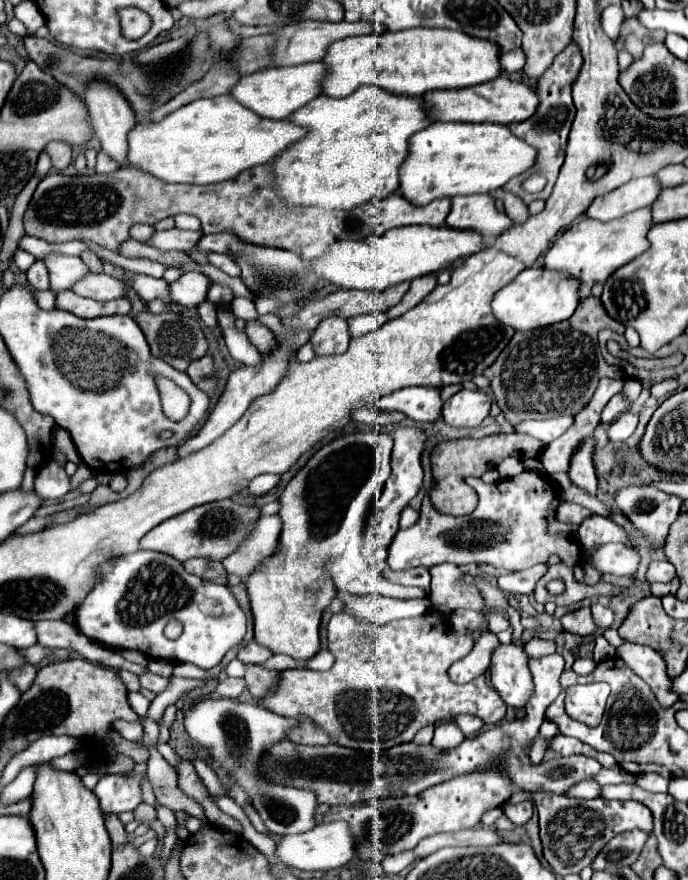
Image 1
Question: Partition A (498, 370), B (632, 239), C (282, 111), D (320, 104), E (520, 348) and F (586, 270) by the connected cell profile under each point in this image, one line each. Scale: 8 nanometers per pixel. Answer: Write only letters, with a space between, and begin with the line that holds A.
A E
B F
C
D

